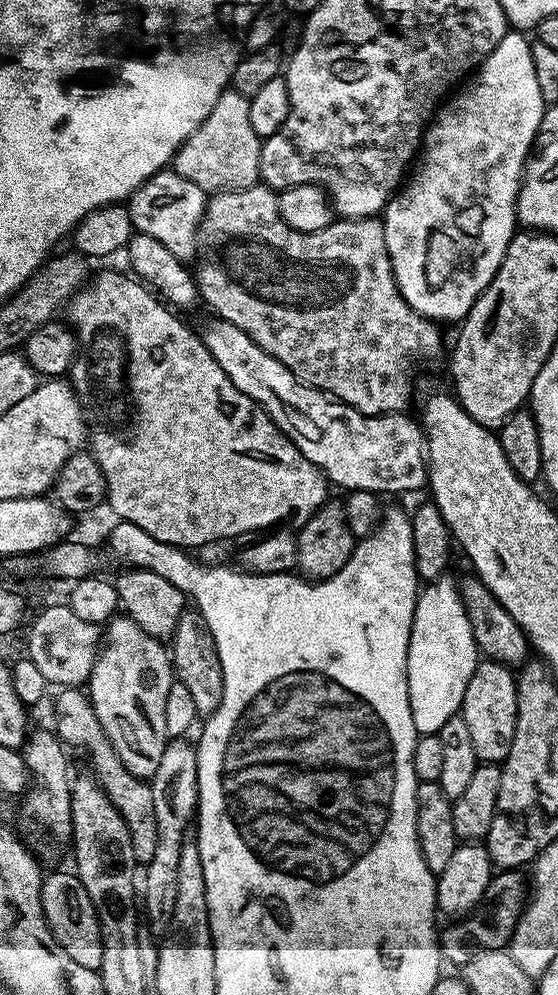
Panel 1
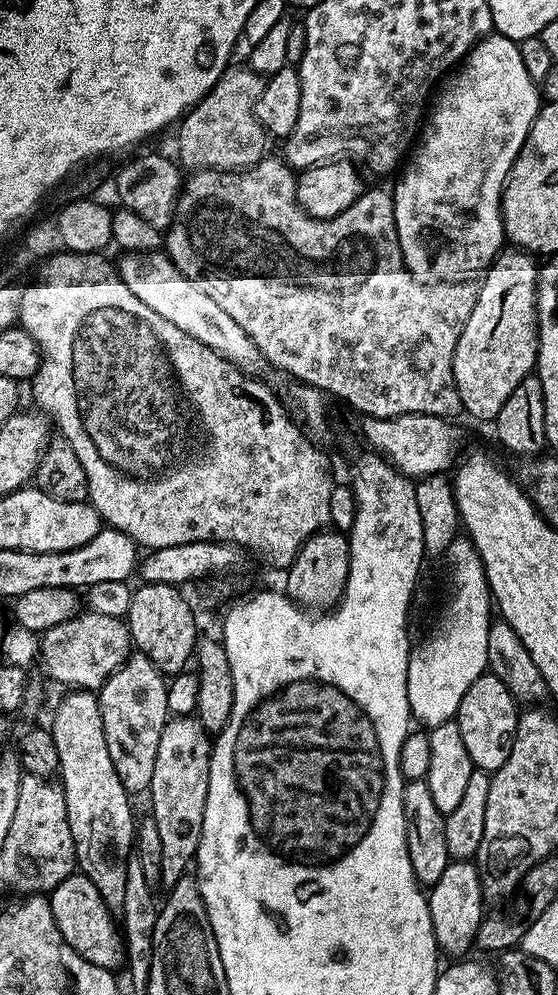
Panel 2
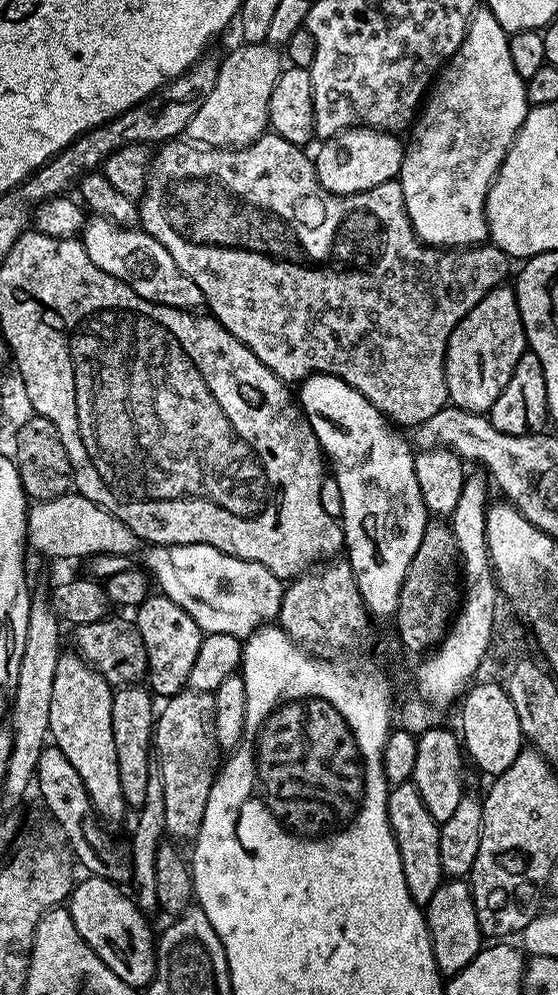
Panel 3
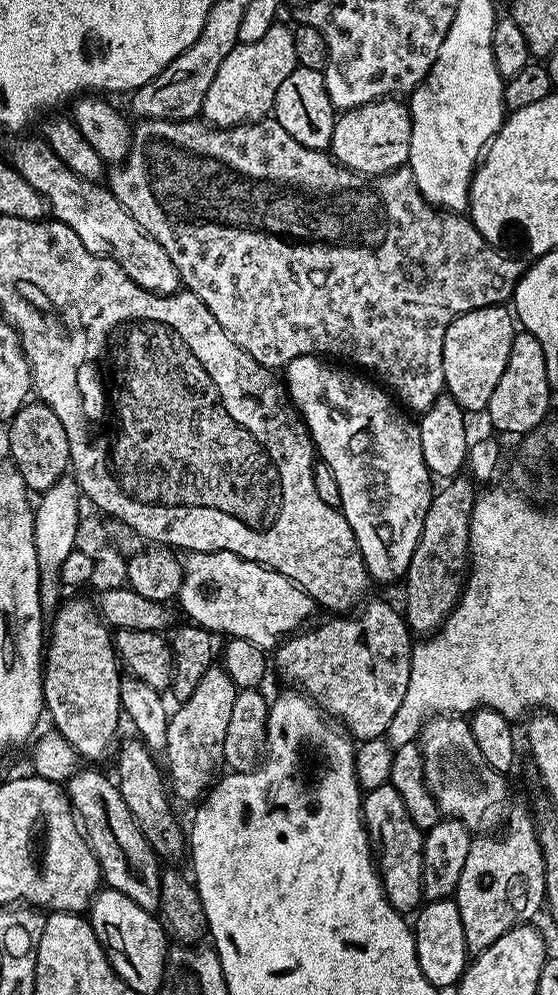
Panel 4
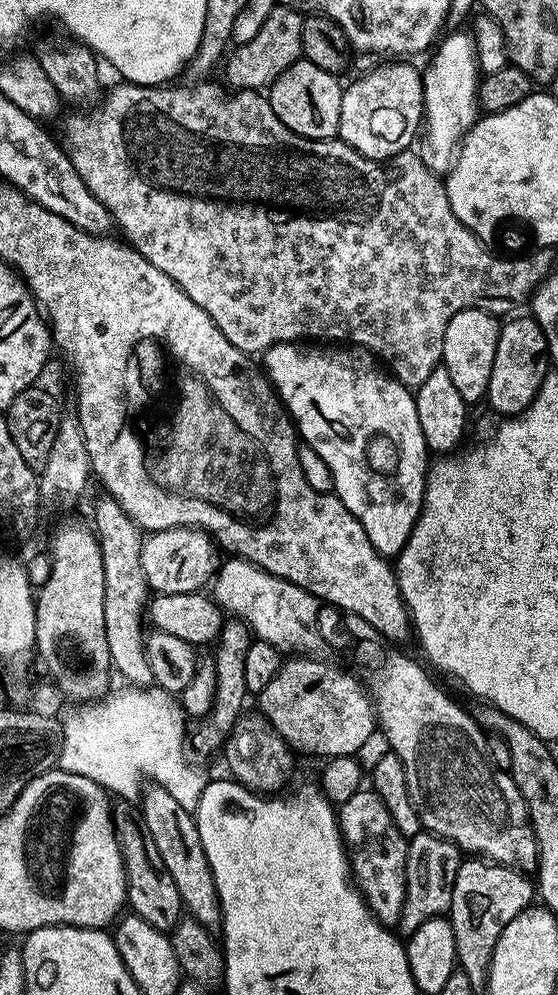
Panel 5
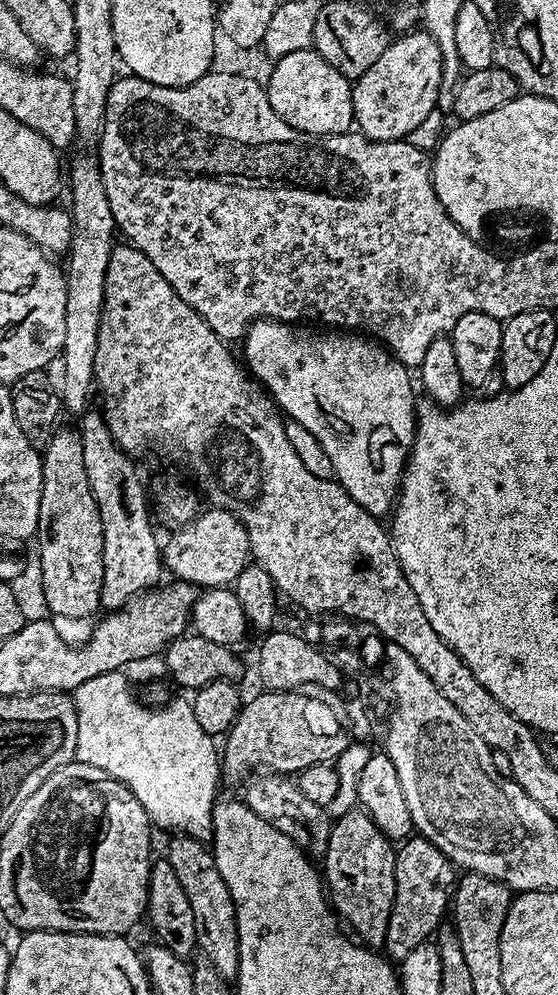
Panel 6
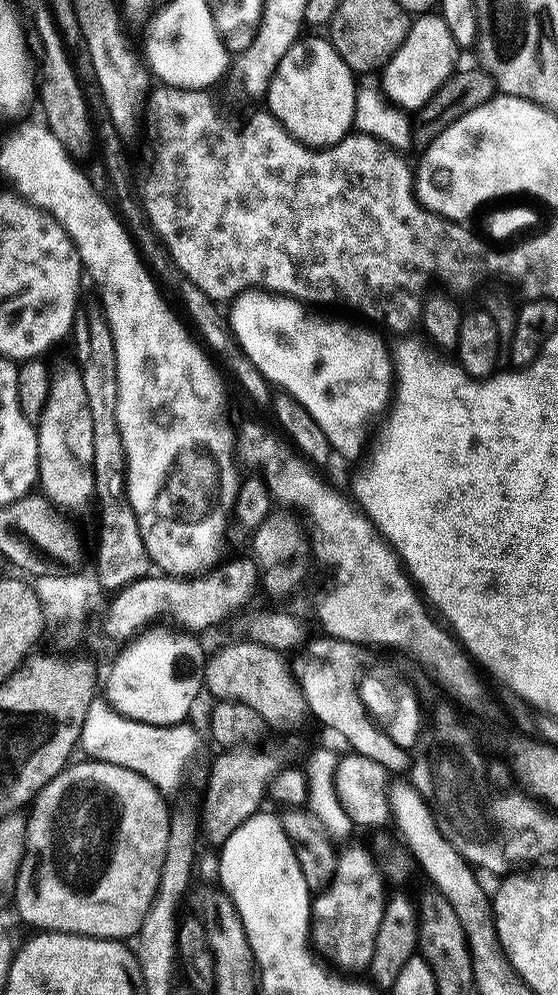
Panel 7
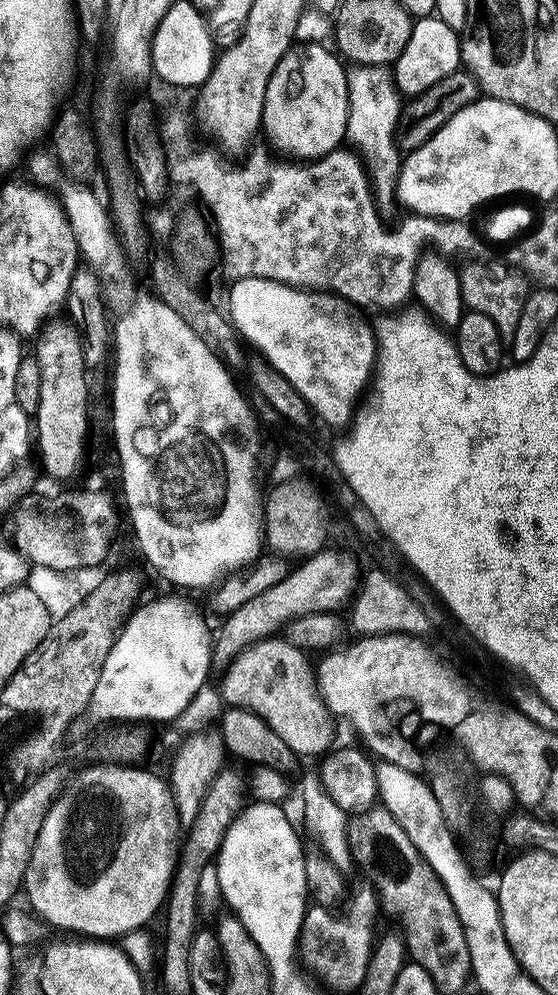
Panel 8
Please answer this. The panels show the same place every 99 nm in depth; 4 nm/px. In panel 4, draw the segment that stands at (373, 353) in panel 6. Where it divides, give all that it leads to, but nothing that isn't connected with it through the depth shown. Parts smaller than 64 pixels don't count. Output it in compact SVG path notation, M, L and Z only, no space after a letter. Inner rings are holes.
M317 355L294 358L286 366L288 395L292 397L308 433L312 435L319 459L330 466L330 470L334 470L334 478L338 478L338 491L342 494L340 508L346 522L350 522L350 530L354 530L358 550L371 579L381 580L384 584L391 580L399 581L407 574L411 555L422 534L423 518L426 517L434 495L431 484L434 477L426 466L426 458L422 458L420 426L415 419L409 418L397 407L393 397L379 383L363 375L355 376L352 372L331 368L328 364L331 363Z

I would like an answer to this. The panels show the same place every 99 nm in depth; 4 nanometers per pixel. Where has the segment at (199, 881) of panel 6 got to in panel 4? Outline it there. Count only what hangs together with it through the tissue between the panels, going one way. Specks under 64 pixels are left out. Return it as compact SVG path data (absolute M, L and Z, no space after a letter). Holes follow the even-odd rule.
M131 738L121 739L116 752L116 776L114 783L122 794L122 802L130 806L130 814L136 820L136 825L142 830L142 834L150 842L150 846L156 852L157 857L164 862L180 862L186 856L186 832L180 829L172 808L168 805L169 793L166 791L166 782L162 777L162 770L156 766L153 749L149 748L143 740Z

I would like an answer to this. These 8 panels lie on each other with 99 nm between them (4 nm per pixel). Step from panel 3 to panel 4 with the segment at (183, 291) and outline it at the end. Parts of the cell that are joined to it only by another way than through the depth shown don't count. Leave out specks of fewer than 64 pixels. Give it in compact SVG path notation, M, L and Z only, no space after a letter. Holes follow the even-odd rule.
M37 136L34 140L22 141L14 150L12 165L44 197L53 219L69 225L81 238L88 252L96 256L109 256L111 260L118 262L118 266L122 266L122 270L126 270L135 284L148 292L170 296L173 292L181 291L180 275L174 262L170 262L170 254L166 254L166 250L158 242L145 235L111 189L74 174L54 154L46 140Z

